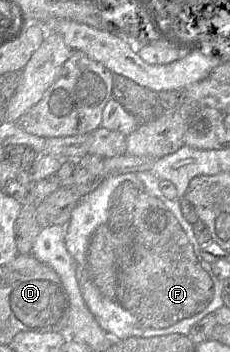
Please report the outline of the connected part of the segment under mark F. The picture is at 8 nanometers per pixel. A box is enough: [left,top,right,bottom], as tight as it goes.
[108,181,213,328]

